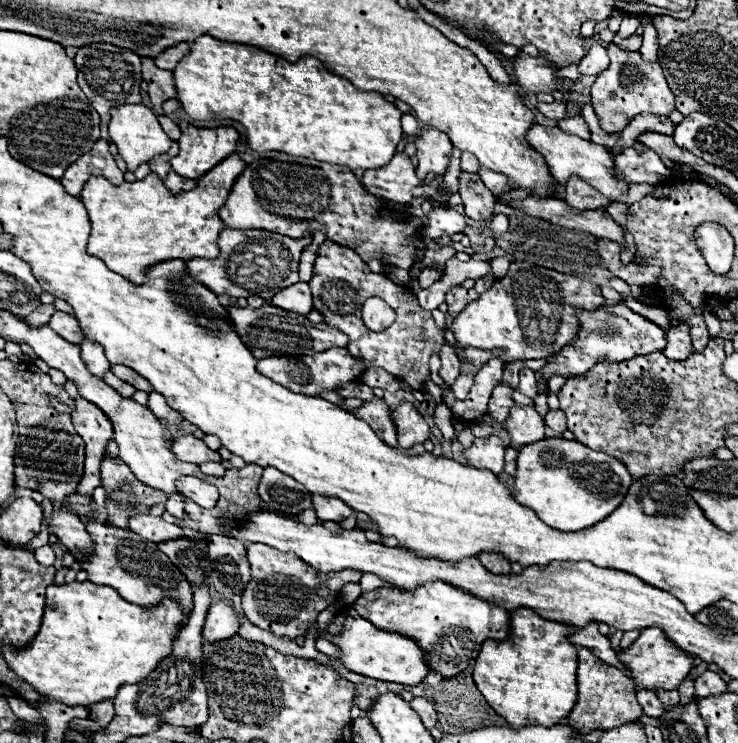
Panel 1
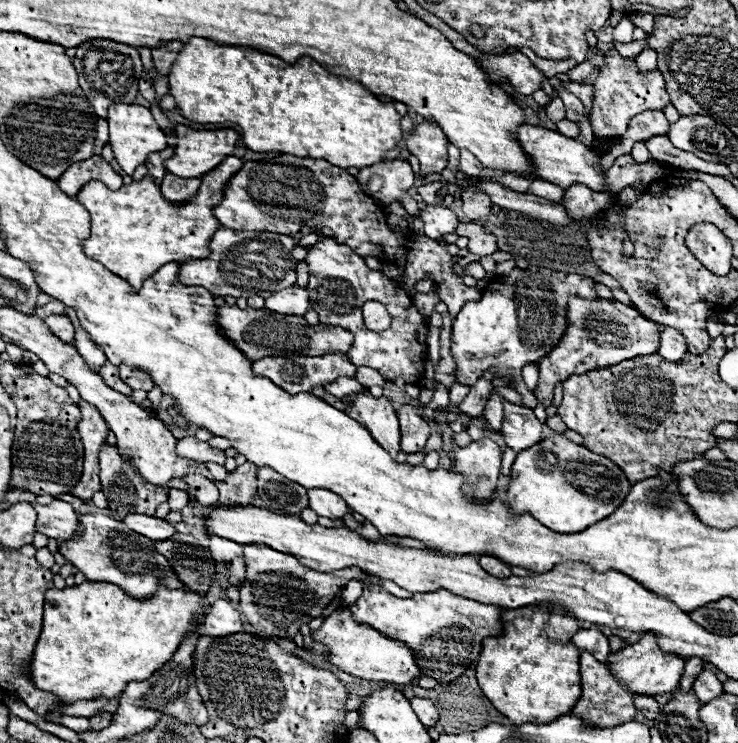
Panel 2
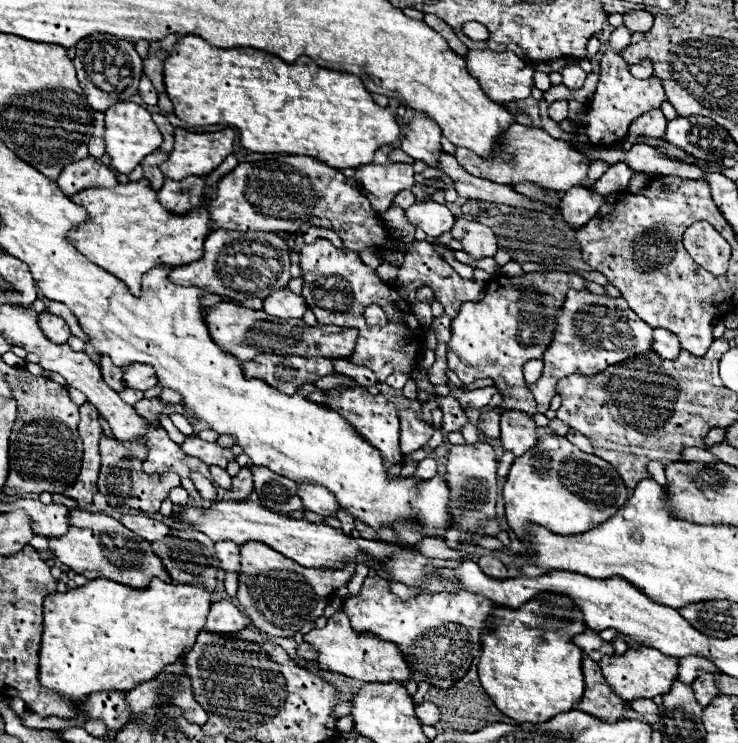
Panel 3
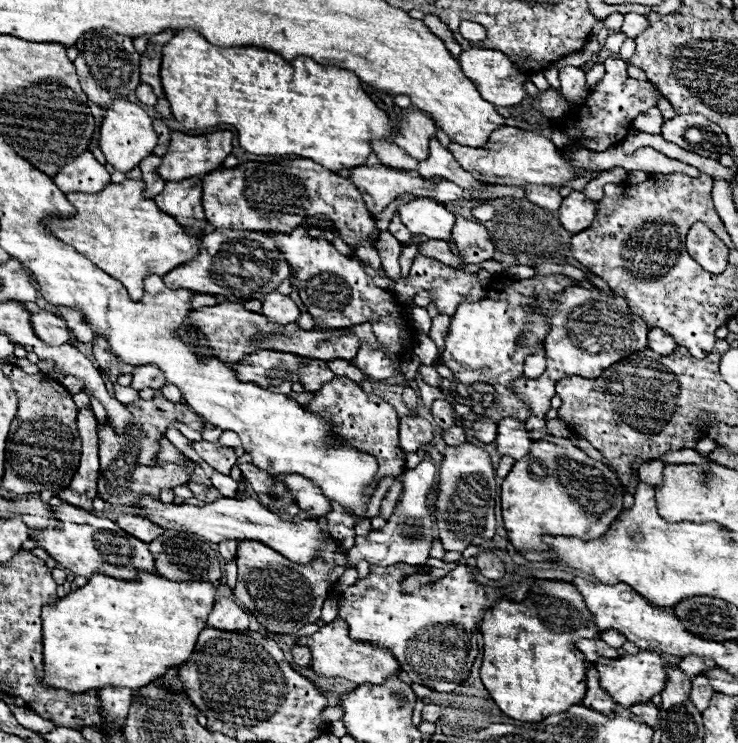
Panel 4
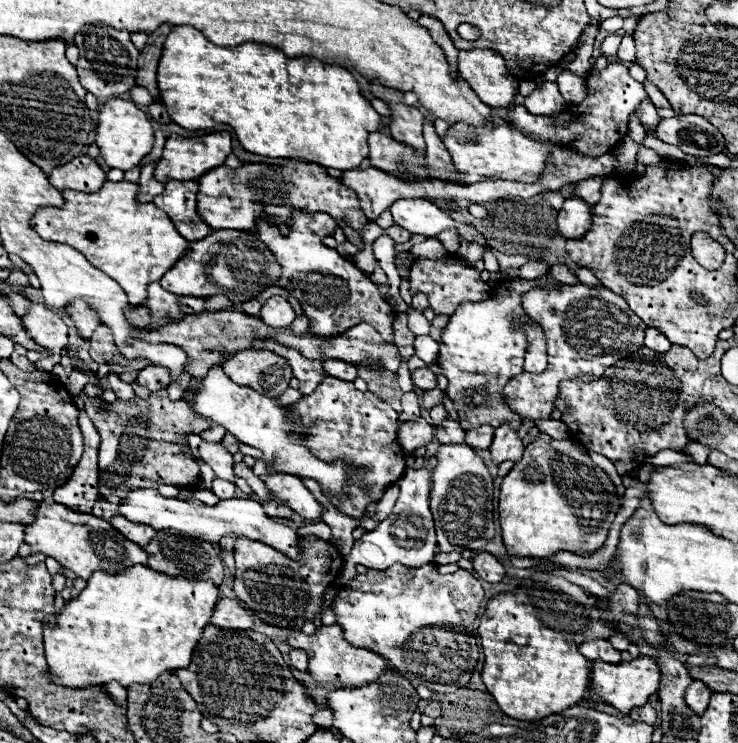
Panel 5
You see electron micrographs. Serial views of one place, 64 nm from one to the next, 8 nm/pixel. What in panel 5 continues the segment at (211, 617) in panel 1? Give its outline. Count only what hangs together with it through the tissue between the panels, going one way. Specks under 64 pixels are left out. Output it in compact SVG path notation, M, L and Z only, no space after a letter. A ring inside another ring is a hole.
M222 598L216 608L214 614L210 618L210 624L214 626L222 626L222 628L236 628L236 630L250 630L254 626L254 618L248 610L244 610L240 606L238 600L232 598Z

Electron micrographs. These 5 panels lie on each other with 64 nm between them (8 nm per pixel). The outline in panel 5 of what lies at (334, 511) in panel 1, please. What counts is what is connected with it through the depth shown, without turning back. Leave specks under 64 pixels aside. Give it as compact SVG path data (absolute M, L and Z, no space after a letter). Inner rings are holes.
M266 474L260 476L266 484L268 492L274 496L276 504L292 508L306 520L318 520L322 514L322 506L314 500L310 490L302 484L302 480L294 474Z

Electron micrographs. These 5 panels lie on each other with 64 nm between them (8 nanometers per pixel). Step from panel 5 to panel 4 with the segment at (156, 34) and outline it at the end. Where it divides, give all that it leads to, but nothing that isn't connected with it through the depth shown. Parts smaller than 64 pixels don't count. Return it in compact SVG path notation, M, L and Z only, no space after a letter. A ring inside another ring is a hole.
M164 30L156 36L150 36L148 38L148 46L146 50L142 52L142 58L140 58L140 80L142 84L148 84L152 86L154 94L158 98L164 98L164 92L162 92L162 86L160 86L160 62L162 62L162 48L164 44L174 36L172 30Z

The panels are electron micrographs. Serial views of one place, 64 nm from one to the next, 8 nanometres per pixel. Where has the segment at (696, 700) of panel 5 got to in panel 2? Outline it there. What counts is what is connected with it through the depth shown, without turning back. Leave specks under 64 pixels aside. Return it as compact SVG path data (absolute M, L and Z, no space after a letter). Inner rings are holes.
M704 670L704 672L696 678L692 690L694 690L696 696L700 698L700 702L706 704L706 702L710 702L712 698L716 698L716 696L722 694L722 682L716 678L714 672Z

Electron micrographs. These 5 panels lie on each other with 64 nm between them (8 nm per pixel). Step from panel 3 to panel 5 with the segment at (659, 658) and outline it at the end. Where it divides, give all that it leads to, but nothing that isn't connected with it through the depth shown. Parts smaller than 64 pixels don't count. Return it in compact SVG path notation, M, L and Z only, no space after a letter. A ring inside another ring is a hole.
M640 656L640 658L634 658L632 662L622 662L622 664L606 664L602 660L594 662L592 694L598 696L600 702L616 708L624 716L634 706L644 706L648 702L648 696L652 696L658 690L658 684L660 684L658 664L648 656L644 656L644 658Z

